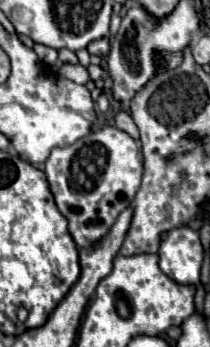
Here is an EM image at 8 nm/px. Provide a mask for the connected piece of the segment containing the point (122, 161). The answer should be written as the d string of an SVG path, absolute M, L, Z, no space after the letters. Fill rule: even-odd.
M104 126L78 142L54 148L44 162L44 174L56 206L68 220L68 230L78 248L100 240L116 222L122 210L130 208L142 184L142 154L136 140L116 126Z

